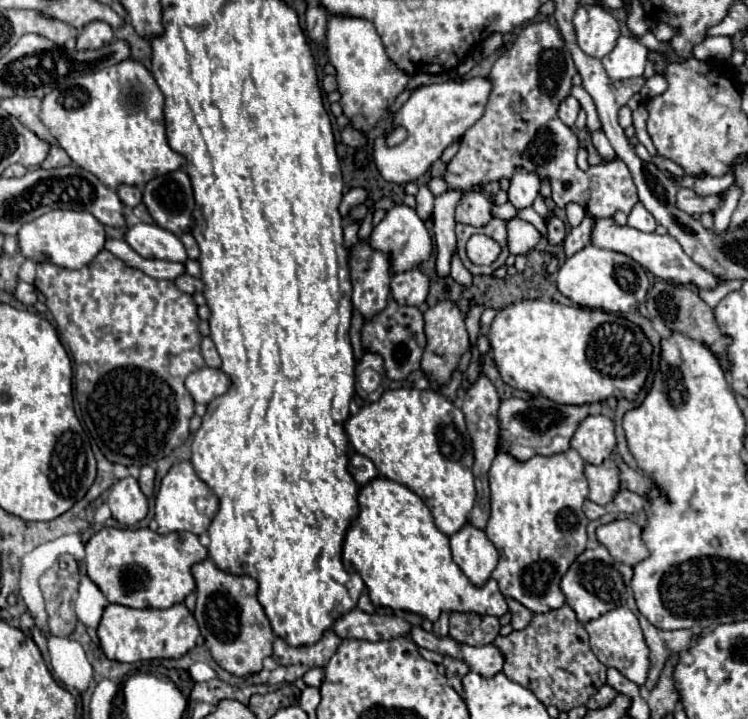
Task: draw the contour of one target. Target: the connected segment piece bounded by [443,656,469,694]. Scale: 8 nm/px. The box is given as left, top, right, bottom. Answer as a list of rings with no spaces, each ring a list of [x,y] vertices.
[[[445,656],[445,658],[443,658],[443,666],[445,666],[445,676],[447,676],[449,684],[461,694],[461,692],[463,692],[461,678],[469,672],[469,666],[467,666],[463,660],[453,658],[453,656]]]

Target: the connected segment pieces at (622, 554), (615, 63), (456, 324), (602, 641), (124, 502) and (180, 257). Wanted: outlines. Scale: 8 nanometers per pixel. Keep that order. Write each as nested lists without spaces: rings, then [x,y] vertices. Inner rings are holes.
[[[615,520],[597,528],[597,540],[609,550],[609,554],[627,566],[635,566],[649,558],[649,550],[641,538],[643,530],[627,520]]]
[[[633,34],[619,36],[619,42],[607,58],[603,58],[603,66],[607,74],[615,80],[629,80],[643,76],[645,64],[647,64],[649,48],[643,46]]]
[[[451,300],[437,302],[431,310],[425,312],[425,336],[427,336],[427,348],[423,354],[421,370],[435,382],[447,384],[451,378],[451,372],[457,368],[459,358],[469,350],[469,334],[465,330],[465,320],[457,304]]]
[[[627,606],[615,608],[611,612],[603,614],[601,618],[587,622],[585,630],[589,632],[591,650],[593,650],[593,654],[597,656],[599,662],[603,662],[605,666],[617,668],[631,682],[643,686],[643,682],[647,678],[647,670],[649,670],[649,650],[647,650],[639,620]]]
[[[125,476],[111,486],[107,504],[117,522],[131,526],[147,516],[147,498],[133,476]]]
[[[135,224],[125,234],[127,244],[143,258],[161,258],[169,262],[187,262],[183,242],[169,230],[157,224]]]

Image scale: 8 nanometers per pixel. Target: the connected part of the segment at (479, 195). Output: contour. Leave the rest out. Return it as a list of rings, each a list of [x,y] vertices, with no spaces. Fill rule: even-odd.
[[[471,190],[459,200],[455,209],[455,220],[471,226],[485,226],[491,220],[491,202],[485,200],[483,192]]]

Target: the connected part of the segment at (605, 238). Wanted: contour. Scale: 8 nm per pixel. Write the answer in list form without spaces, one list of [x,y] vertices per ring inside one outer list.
[[[601,218],[595,224],[595,234],[591,236],[591,242],[599,248],[621,252],[621,254],[635,258],[635,262],[639,262],[643,268],[647,268],[653,276],[657,276],[661,280],[683,284],[683,286],[697,286],[697,288],[703,288],[703,290],[713,290],[713,288],[719,286],[719,278],[715,278],[711,272],[703,270],[699,264],[695,264],[685,254],[681,244],[669,234],[665,234],[665,236],[659,236],[655,232],[647,234],[647,232],[631,230],[629,226],[615,226],[615,222],[611,222],[611,218],[605,218],[605,220]]]

